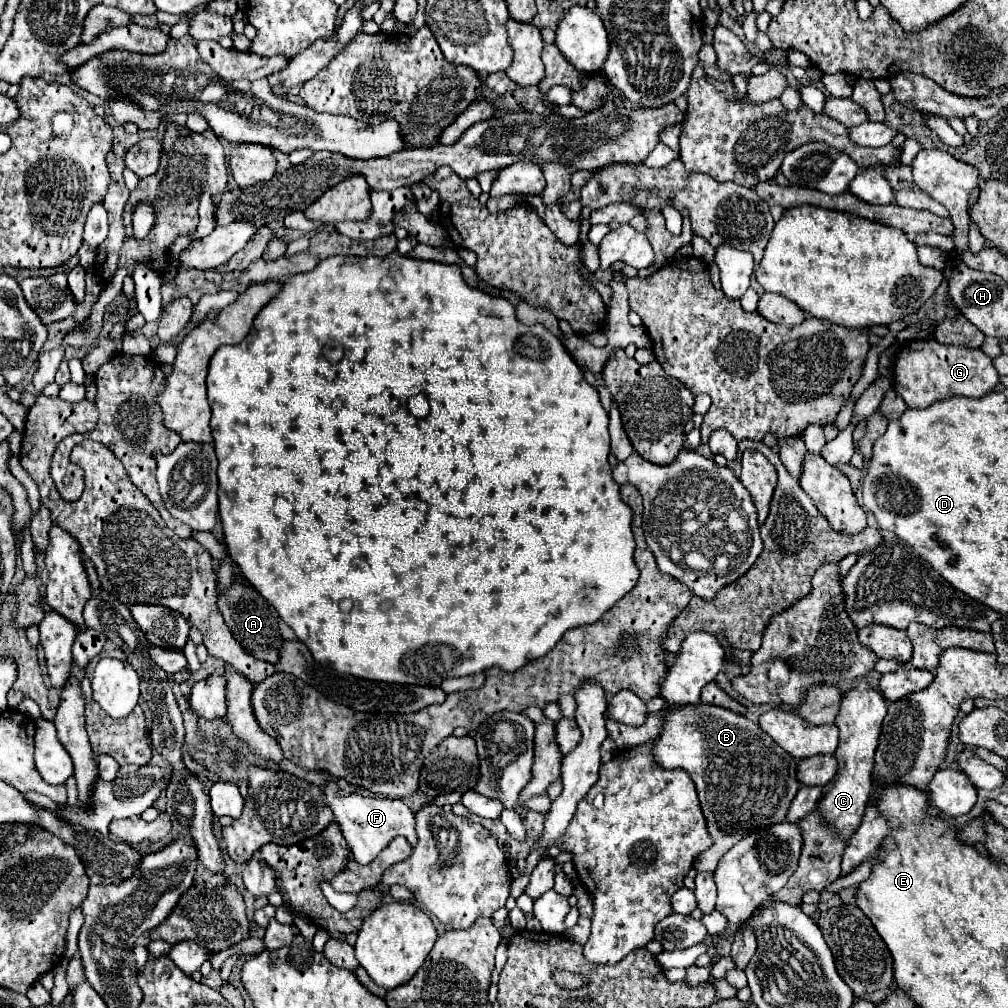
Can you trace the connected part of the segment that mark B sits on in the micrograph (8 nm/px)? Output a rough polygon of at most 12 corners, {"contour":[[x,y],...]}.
{"contour":[[687,704],[653,754],[697,786],[713,844],[785,822],[797,760],[759,724]]}

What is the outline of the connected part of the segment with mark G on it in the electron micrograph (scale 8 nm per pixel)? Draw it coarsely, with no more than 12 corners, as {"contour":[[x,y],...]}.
{"contour":[[905,342],[893,388],[909,408],[999,386],[981,348]]}

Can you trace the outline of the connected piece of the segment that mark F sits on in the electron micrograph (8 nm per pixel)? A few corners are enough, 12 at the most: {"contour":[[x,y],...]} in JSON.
{"contour":[[321,788],[357,862],[395,838],[417,844],[415,814],[401,800]]}

